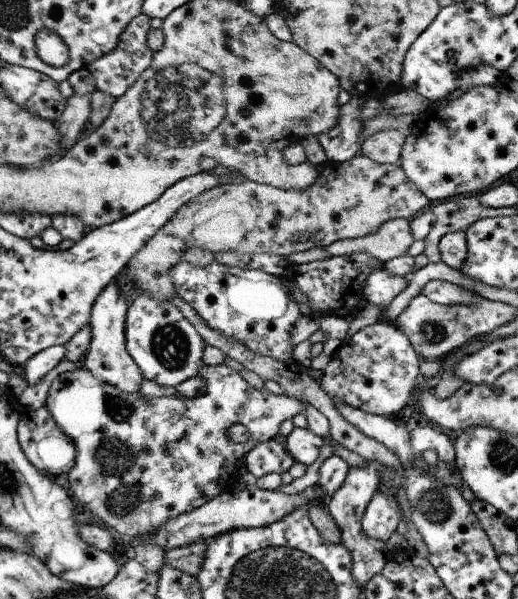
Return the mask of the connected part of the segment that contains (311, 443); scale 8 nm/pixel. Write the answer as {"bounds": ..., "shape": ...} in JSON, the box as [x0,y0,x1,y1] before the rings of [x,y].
{"bounds":[283,427,321,466],"shape":[[[292,427],[291,433],[283,440],[285,449],[295,462],[312,466],[320,456],[321,438],[308,428]]]}

